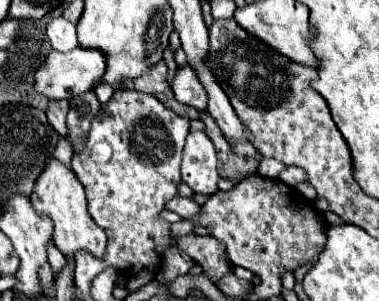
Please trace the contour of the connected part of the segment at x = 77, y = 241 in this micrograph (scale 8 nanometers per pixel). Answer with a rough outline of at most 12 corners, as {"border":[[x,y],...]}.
{"border":[[53,158],[31,202],[55,226],[65,256],[103,258],[107,236],[87,212],[85,190]]}

